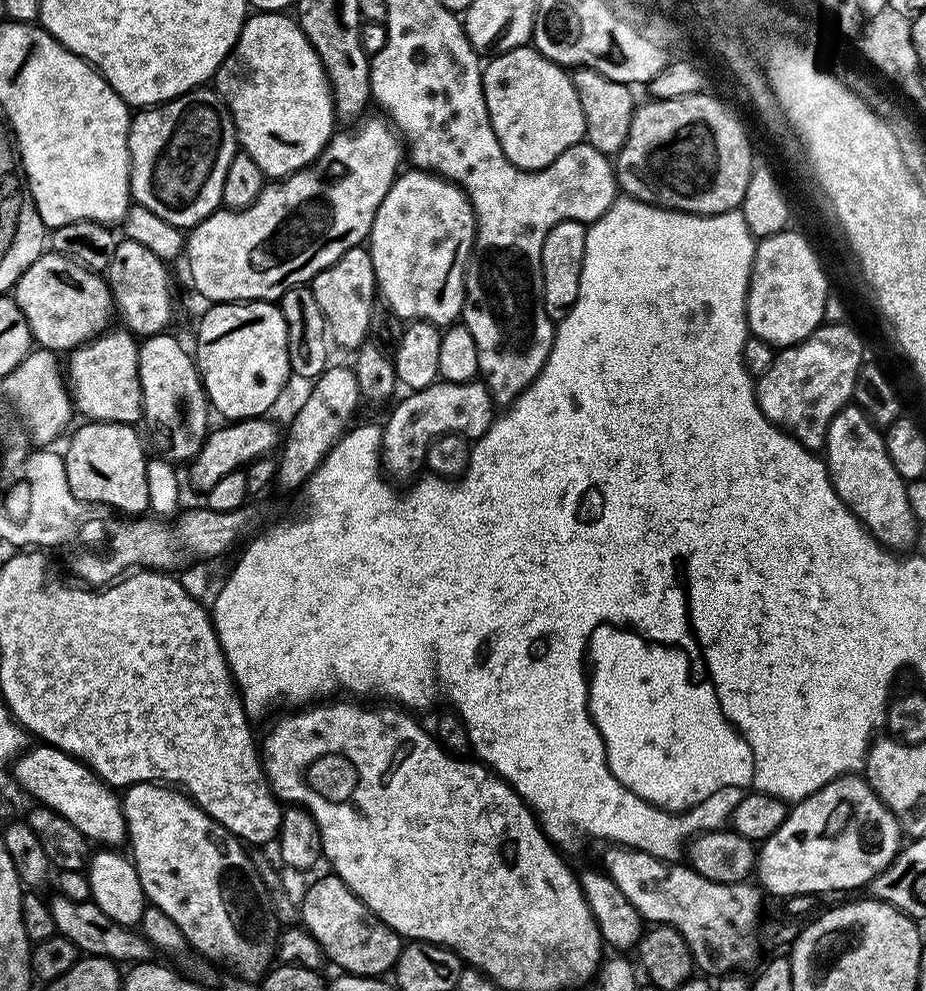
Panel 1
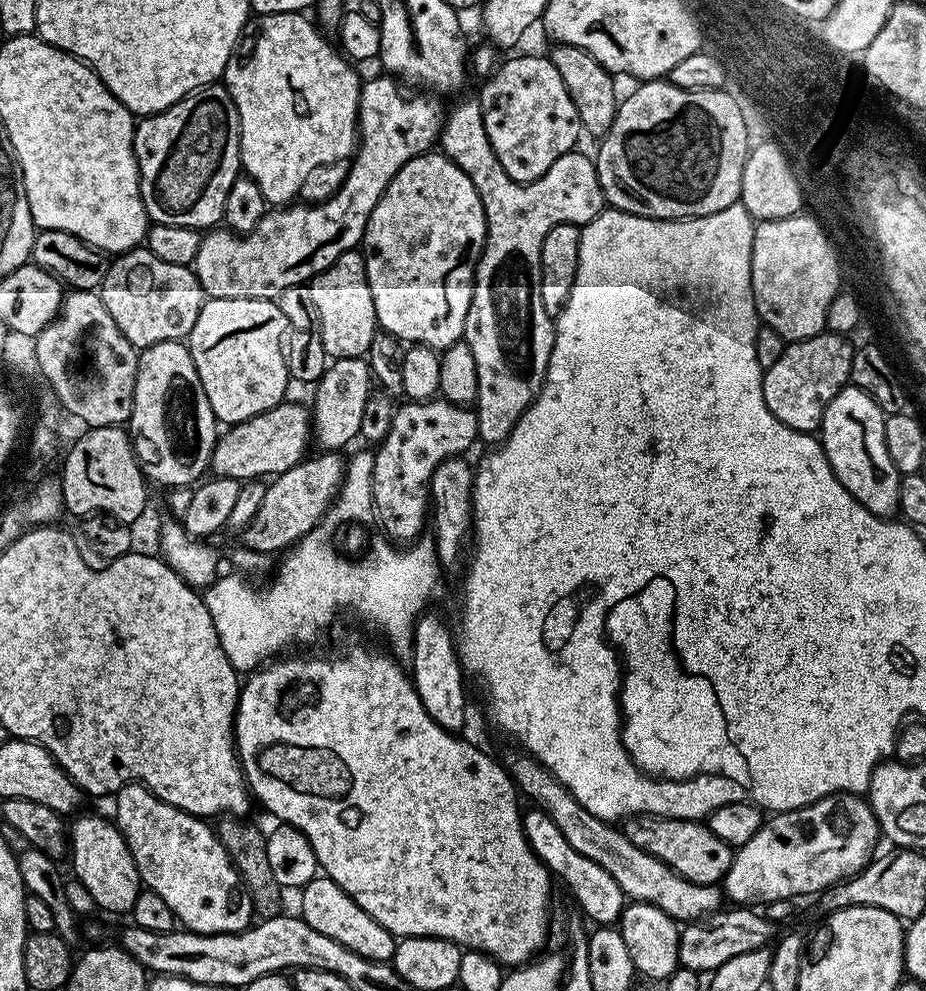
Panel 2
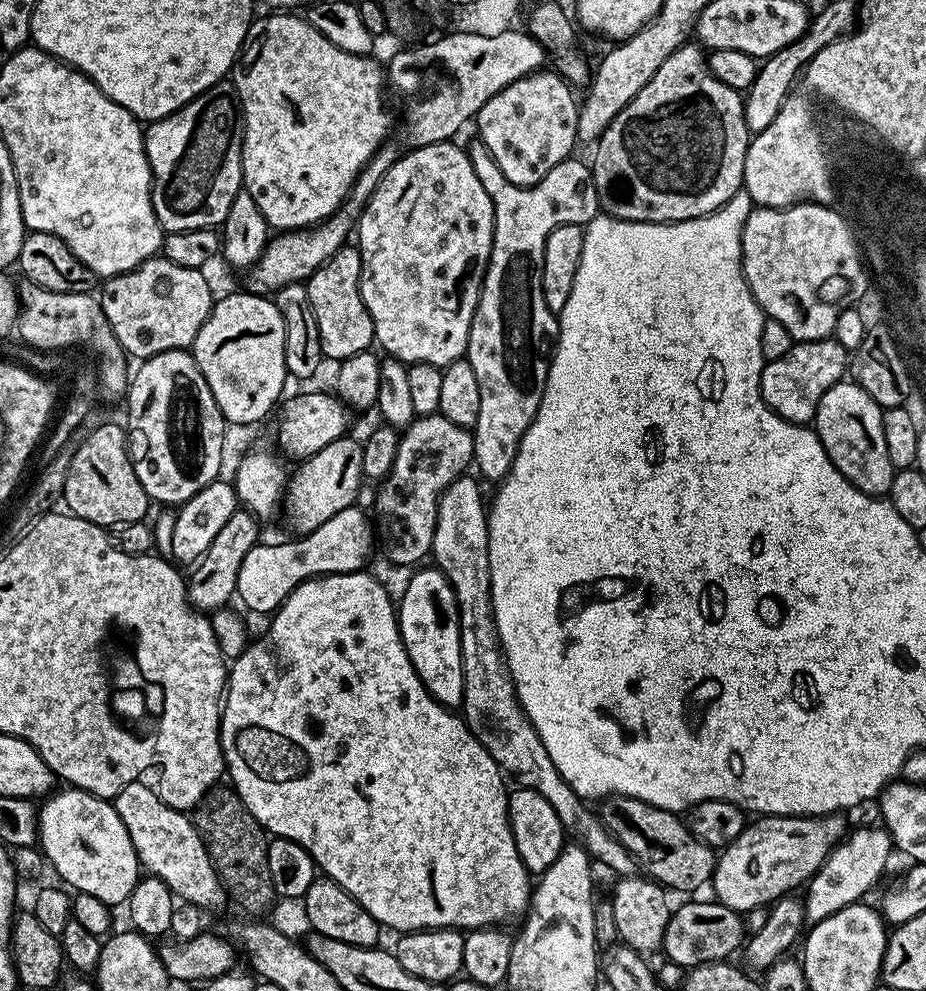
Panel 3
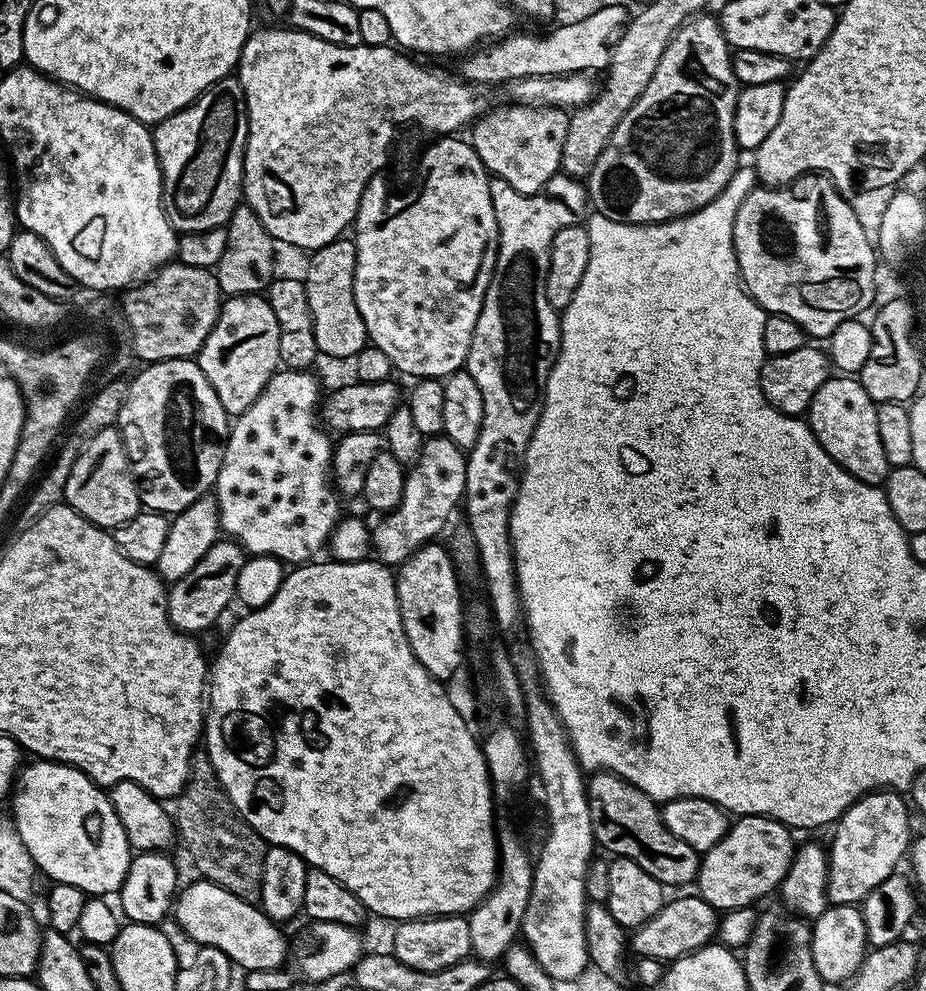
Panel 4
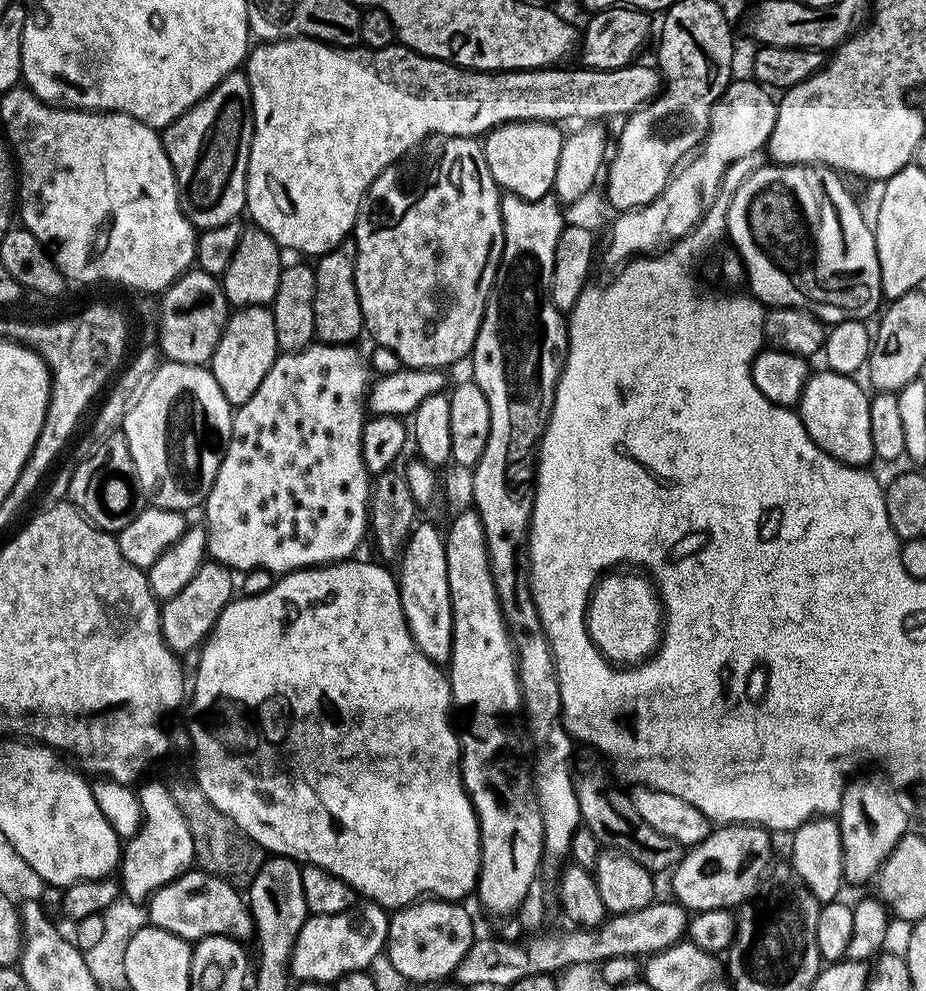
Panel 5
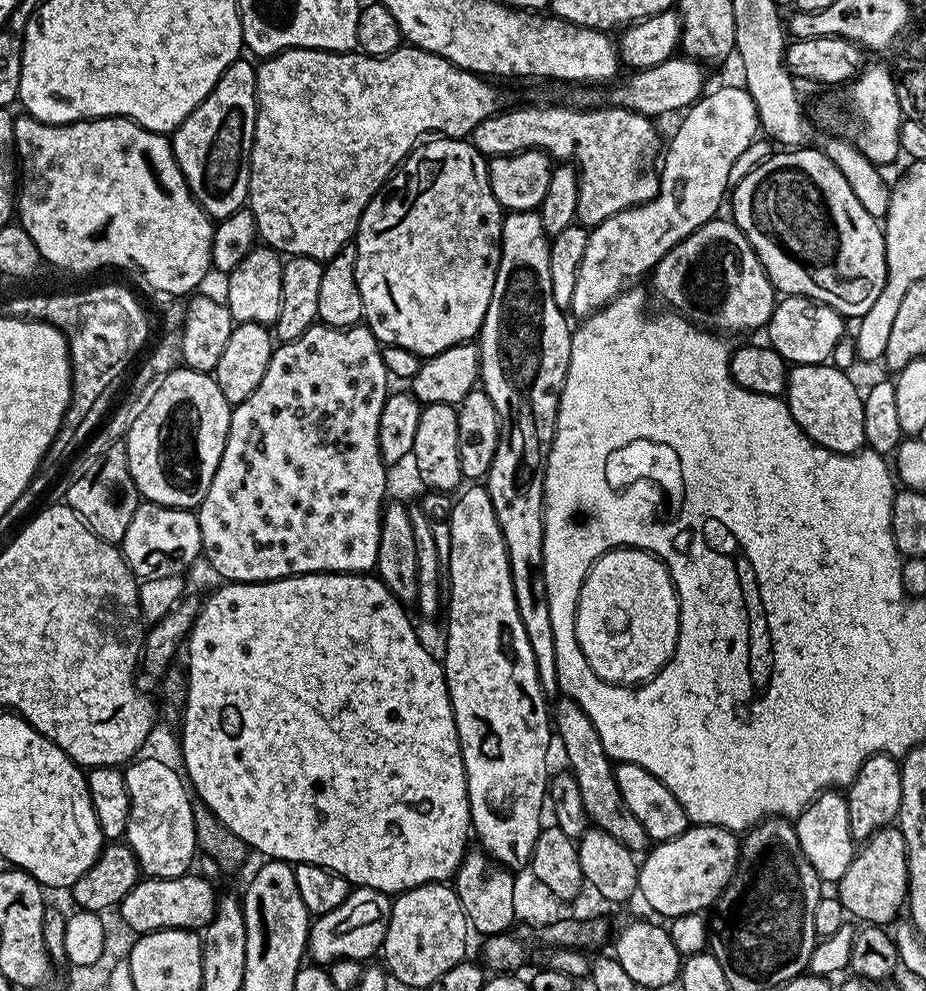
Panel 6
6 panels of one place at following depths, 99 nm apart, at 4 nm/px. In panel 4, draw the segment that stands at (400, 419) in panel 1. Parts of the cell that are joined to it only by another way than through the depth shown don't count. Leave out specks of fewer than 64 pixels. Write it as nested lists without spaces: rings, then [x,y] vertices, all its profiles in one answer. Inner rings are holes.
[[[443,434],[427,437],[418,458],[405,471],[402,502],[393,512],[383,515],[378,526],[371,529],[371,549],[380,563],[395,567],[409,560],[425,544],[433,543],[448,524],[452,511],[461,507],[466,490],[465,449],[450,442]]]

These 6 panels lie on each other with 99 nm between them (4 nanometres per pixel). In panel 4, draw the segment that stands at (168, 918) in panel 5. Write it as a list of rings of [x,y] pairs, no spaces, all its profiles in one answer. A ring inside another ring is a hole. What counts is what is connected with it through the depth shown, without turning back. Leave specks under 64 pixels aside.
[[[196,878],[193,884],[188,884],[179,889],[174,901],[174,920],[176,924],[193,940],[193,945],[222,950],[226,958],[231,960],[237,969],[244,968],[245,973],[257,972],[258,970],[276,970],[285,967],[290,956],[290,940],[284,937],[284,932],[277,921],[271,920],[259,903],[244,901],[238,894],[216,885],[212,881]]]

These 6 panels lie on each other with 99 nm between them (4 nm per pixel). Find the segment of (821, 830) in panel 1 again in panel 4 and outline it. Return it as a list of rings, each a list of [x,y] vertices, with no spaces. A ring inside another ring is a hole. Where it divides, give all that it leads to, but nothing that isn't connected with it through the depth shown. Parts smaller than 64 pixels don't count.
[[[740,816],[728,832],[710,851],[703,853],[700,873],[694,884],[698,894],[712,908],[729,910],[755,905],[755,900],[777,891],[784,875],[790,870],[790,862],[798,844],[792,841],[793,829],[769,816]]]

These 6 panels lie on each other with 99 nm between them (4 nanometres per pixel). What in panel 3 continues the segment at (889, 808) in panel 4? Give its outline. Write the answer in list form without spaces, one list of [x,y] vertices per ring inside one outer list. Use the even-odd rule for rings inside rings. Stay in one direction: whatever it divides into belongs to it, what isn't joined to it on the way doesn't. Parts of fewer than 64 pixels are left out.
[[[856,828],[853,832],[851,829],[843,843],[829,852],[826,862],[822,862],[822,866],[808,881],[808,893],[802,896],[805,921],[809,925],[817,924],[846,906],[861,903],[865,899],[864,895],[879,882],[892,852],[894,845],[887,828]]]

